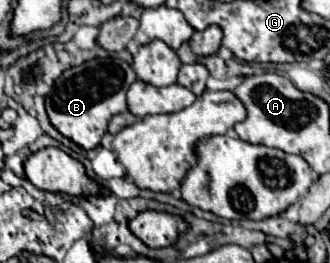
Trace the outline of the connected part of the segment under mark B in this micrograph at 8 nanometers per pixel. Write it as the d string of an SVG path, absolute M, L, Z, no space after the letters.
M118 57L92 59L82 63L80 67L72 67L62 75L62 87L58 93L48 93L46 97L46 113L50 123L70 141L88 149L100 145L102 135L106 133L106 125L112 115L128 111L126 107L126 91L136 81L132 67Z

